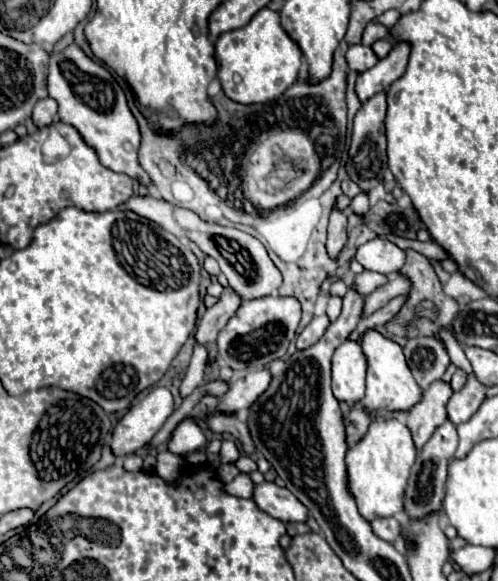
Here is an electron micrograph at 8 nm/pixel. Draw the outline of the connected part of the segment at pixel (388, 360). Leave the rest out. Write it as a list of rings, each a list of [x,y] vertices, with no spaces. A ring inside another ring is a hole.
[[[368,328],[362,336],[360,346],[362,346],[362,352],[368,360],[366,396],[364,396],[364,400],[360,400],[352,406],[352,412],[344,414],[348,444],[358,442],[360,436],[364,436],[364,432],[370,424],[370,416],[366,414],[368,410],[408,410],[408,408],[412,408],[412,404],[416,404],[416,400],[420,400],[420,392],[422,392],[422,388],[416,384],[416,380],[406,364],[404,350],[398,342],[386,338],[384,334],[380,334],[374,328]]]

